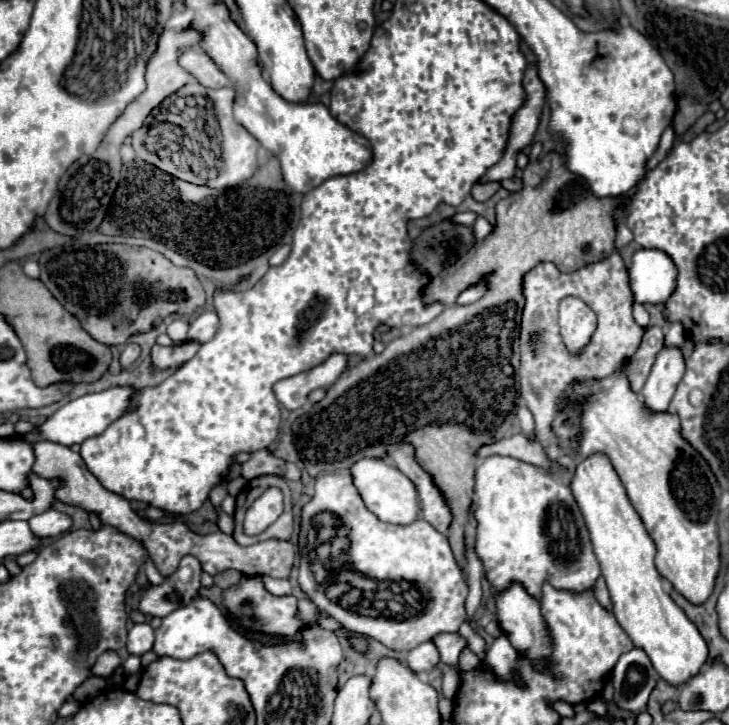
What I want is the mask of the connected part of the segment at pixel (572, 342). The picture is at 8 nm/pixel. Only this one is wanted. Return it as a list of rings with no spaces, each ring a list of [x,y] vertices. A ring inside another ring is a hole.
[[[566,297],[560,303],[560,331],[570,351],[584,347],[596,329],[594,311],[578,297]]]

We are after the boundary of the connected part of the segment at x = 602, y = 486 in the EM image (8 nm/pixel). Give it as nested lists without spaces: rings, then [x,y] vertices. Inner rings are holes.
[[[592,453],[576,465],[570,487],[588,525],[594,553],[610,591],[616,621],[628,637],[632,637],[632,643],[648,653],[662,679],[672,685],[682,685],[706,663],[708,647],[692,621],[662,589],[662,577],[654,565],[656,545],[628,501],[620,477],[616,477],[616,471],[604,453]]]

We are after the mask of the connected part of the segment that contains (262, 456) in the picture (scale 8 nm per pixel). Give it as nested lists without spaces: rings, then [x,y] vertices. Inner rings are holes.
[[[256,451],[246,463],[240,465],[240,475],[250,481],[260,475],[280,475],[288,481],[300,481],[300,469],[294,463],[282,461],[268,451]]]

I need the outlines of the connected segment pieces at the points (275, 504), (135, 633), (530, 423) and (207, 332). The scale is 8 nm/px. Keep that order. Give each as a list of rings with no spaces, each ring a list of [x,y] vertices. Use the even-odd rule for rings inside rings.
[[[270,487],[248,509],[244,519],[244,533],[258,535],[264,529],[268,529],[280,515],[282,515],[282,491],[278,487]]]
[[[138,623],[128,631],[126,649],[132,655],[144,655],[154,645],[154,629],[148,623]]]
[[[521,407],[519,415],[523,433],[528,435],[528,437],[532,437],[534,435],[534,419],[532,413],[527,407]]]
[[[202,313],[190,323],[188,341],[206,343],[218,333],[218,327],[220,327],[220,319],[218,319],[216,313]]]

